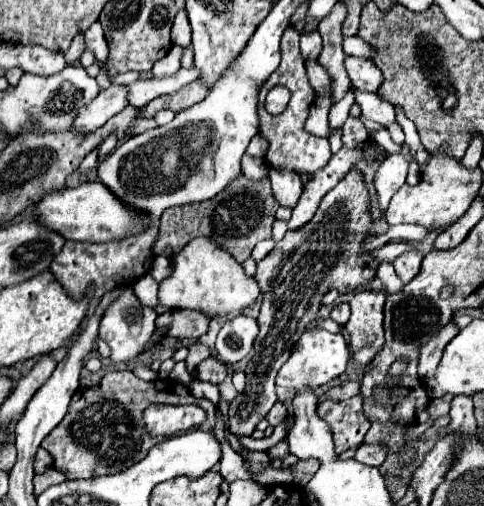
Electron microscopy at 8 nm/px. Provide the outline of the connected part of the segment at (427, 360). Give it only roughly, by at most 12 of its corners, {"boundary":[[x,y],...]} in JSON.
{"boundary":[[450,321],[440,335],[420,349],[418,375],[422,381],[434,377],[442,351],[458,333]]}

